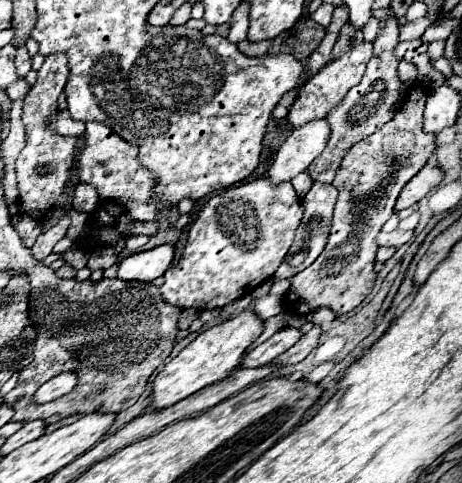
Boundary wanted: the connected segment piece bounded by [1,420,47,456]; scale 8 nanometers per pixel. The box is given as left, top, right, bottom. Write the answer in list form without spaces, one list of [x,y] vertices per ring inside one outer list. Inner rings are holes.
[[[39,420],[39,422],[27,422],[19,432],[15,432],[11,438],[7,438],[7,442],[3,444],[1,448],[1,456],[7,456],[9,452],[13,452],[15,448],[31,442],[31,440],[37,440],[39,436],[45,434],[45,422]]]

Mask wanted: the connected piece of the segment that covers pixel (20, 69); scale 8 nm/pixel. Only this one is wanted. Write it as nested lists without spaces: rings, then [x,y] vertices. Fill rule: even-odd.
[[[19,46],[19,48],[17,48],[15,66],[17,66],[17,76],[19,76],[19,78],[25,78],[25,74],[31,70],[31,54],[27,52],[25,46]]]

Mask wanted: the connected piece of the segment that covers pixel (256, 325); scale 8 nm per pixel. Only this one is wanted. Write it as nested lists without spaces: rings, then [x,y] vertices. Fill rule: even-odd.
[[[245,308],[237,316],[225,320],[213,328],[203,330],[189,346],[185,346],[157,374],[157,378],[153,382],[151,408],[155,408],[155,410],[167,408],[205,386],[221,382],[227,374],[231,374],[241,364],[243,352],[259,338],[261,332],[263,332],[263,320],[257,316],[257,312],[253,312],[253,308]]]

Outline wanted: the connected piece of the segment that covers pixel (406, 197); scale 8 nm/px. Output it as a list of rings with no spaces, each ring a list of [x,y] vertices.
[[[425,166],[421,168],[413,178],[407,188],[399,194],[399,200],[395,204],[395,210],[405,210],[409,206],[415,206],[423,196],[427,196],[439,182],[443,180],[443,172],[437,166]]]

